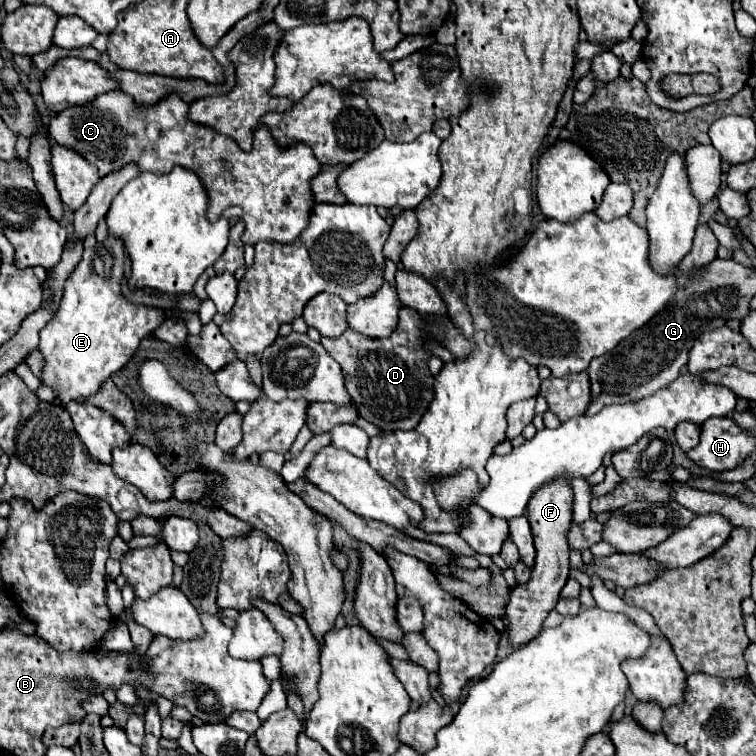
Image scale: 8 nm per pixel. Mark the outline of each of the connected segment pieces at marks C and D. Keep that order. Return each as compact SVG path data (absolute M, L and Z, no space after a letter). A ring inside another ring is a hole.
M110 91L106 95L98 95L94 99L94 103L88 103L84 107L70 107L70 109L58 113L50 121L48 133L56 143L78 151L84 159L88 159L92 165L96 165L100 177L104 177L104 175L108 175L108 173L112 173L132 161L138 163L142 171L148 169L148 171L166 173L174 165L198 171L198 175L202 177L202 183L210 195L208 219L216 221L216 217L220 217L220 207L232 207L232 205L240 207L244 211L240 219L244 219L244 223L246 223L246 231L242 235L242 241L248 245L256 245L258 241L292 243L306 229L308 219L310 219L310 211L314 207L314 195L310 191L310 181L320 171L322 163L318 163L318 159L310 151L310 147L306 147L306 143L280 145L274 139L270 127L262 125L254 133L252 151L250 153L242 151L234 139L218 133L216 129L212 129L208 125L200 125L200 123L190 121L188 103L182 101L176 93L164 97L154 107L140 109L130 101L130 95L126 95L122 91Z
M402 307L400 311L400 321L398 327L392 331L390 337L386 339L366 339L366 335L358 335L358 331L344 331L340 337L330 339L330 337L322 337L322 345L324 349L340 363L342 373L344 373L344 383L346 383L346 391L352 397L360 417L364 417L366 421L374 423L376 427L380 427L382 431L396 431L396 429L414 429L416 423L422 419L422 415L426 413L430 401L432 401L432 383L434 377L426 367L426 359L432 355L430 351L426 351L422 347L422 339L430 339L424 331L422 325L418 325L418 311L410 309L410 307Z

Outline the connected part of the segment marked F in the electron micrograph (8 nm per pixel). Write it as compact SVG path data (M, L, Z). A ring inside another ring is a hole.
M558 479L554 483L548 483L538 491L526 509L528 521L532 525L534 545L536 545L536 561L532 567L532 575L528 583L516 585L512 589L510 601L506 605L506 619L508 619L508 641L512 645L524 645L532 641L540 631L542 623L548 617L548 613L556 607L556 601L560 597L560 591L568 579L568 541L566 531L572 523L572 489L570 483L564 479Z

